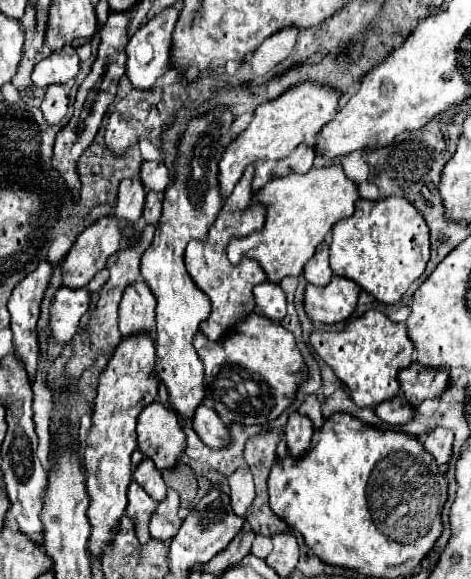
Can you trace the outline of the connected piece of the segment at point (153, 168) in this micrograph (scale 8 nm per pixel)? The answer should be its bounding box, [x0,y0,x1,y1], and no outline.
[140,159,170,191]

